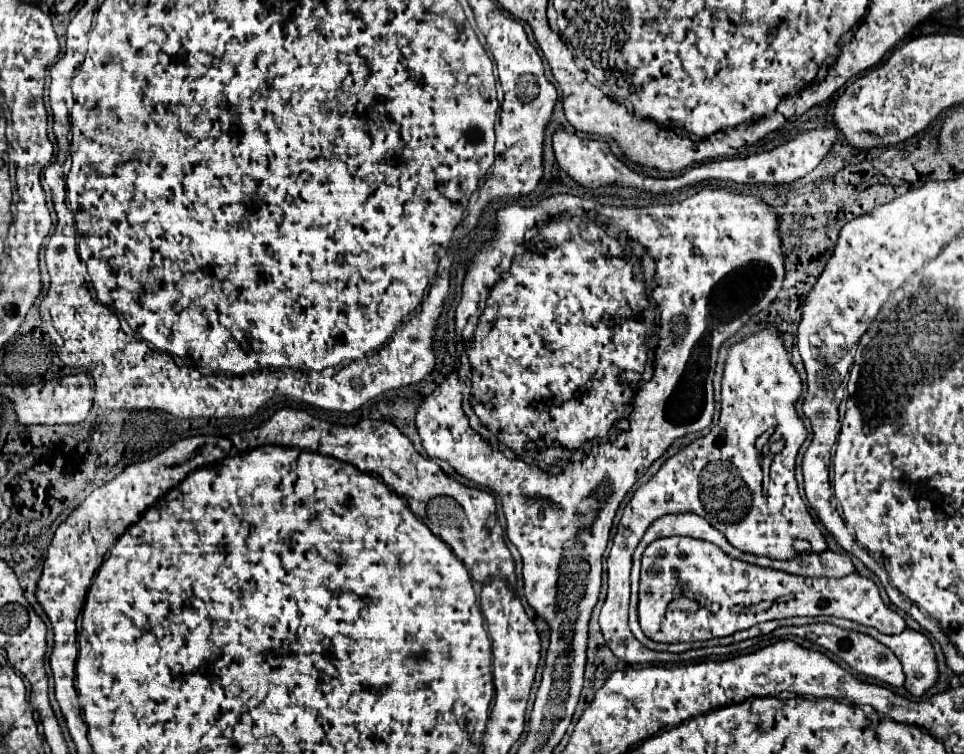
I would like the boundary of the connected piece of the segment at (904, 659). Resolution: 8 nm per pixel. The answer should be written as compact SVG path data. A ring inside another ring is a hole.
M849 621L849 629L861 631L877 639L879 643L887 645L897 655L905 671L905 689L911 695L921 697L925 691L929 691L937 683L939 669L937 669L935 651L931 641L923 633L905 629L899 635L883 635L873 627L865 627L853 621Z

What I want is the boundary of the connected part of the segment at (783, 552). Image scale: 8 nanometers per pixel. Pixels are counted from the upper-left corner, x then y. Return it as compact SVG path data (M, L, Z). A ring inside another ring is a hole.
M773 325L763 327L759 333L749 335L741 343L735 343L729 347L729 355L727 355L725 371L723 371L723 381L721 381L721 417L719 417L719 423L705 437L697 439L695 443L691 443L689 447L685 447L683 451L679 451L671 459L667 459L665 465L657 471L657 475L651 481L647 481L645 485L641 485L623 509L623 517L619 521L617 535L613 537L613 547L611 547L609 557L607 557L609 589L607 589L607 599L605 599L605 603L601 607L601 615L599 615L599 625L603 631L605 643L615 653L615 657L619 657L625 663L689 663L689 661L699 659L699 651L657 653L657 651L645 649L645 645L641 645L629 629L627 615L629 615L631 555L633 555L635 547L639 545L641 537L645 535L647 527L655 519L669 515L669 513L697 513L697 515L705 517L715 529L719 529L727 537L727 541L731 541L731 545L735 545L737 549L753 553L753 555L773 557L773 559L795 557L799 553L795 549L795 545L801 545L801 543L807 545L807 551L821 553L827 549L827 541L825 541L823 533L819 531L819 527L813 523L813 517L811 517L807 505L803 503L799 489L797 489L797 481L795 481L795 457L799 453L799 447L807 439L807 429L805 429L805 425L803 425L803 421L795 409L799 395L801 395L801 377L795 371L785 347L783 347L783 339L781 339L777 327L773 327ZM769 427L775 427L775 435L777 435L777 439L785 441L785 447L775 457L775 461L771 465L769 489L767 489L767 495L763 495L763 487L761 487L763 471L759 465L755 441Z

